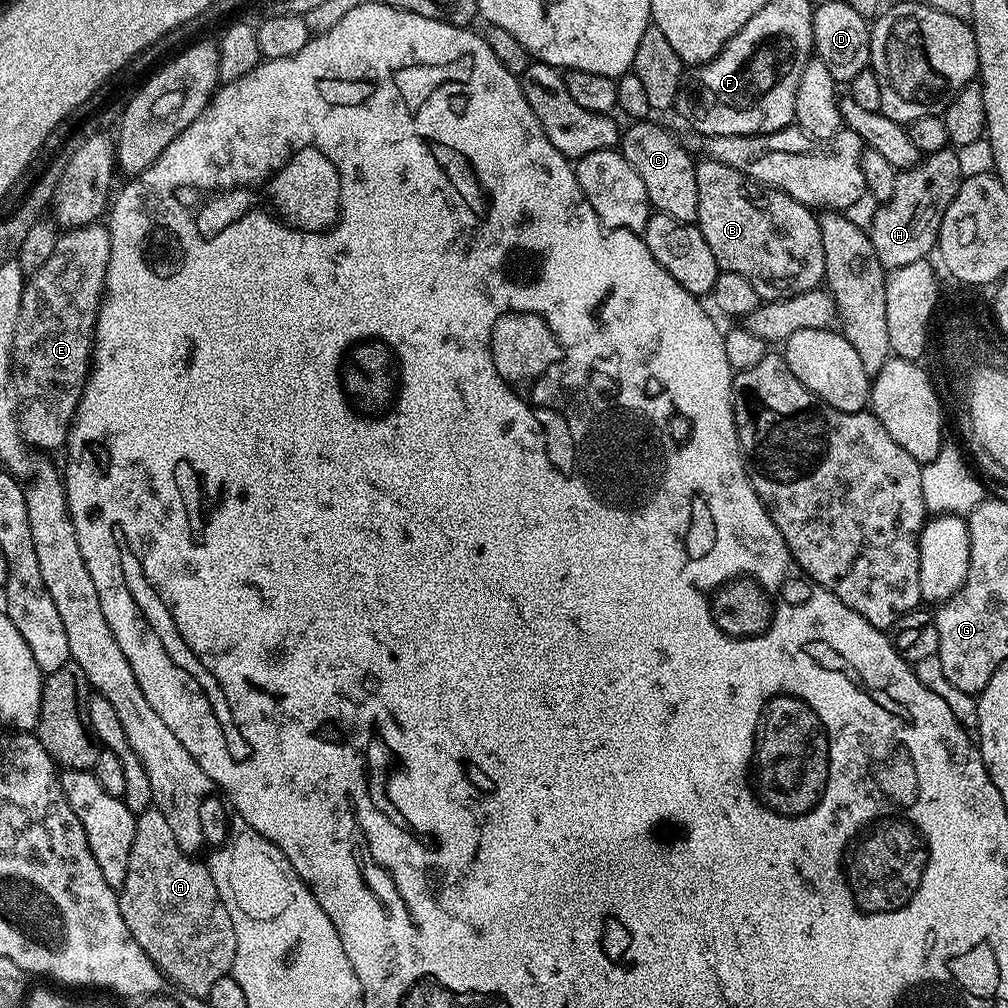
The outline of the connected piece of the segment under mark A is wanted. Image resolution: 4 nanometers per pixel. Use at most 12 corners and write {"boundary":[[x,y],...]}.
{"boundary":[[166,814],[137,815],[120,913],[165,981],[207,997],[234,922]]}

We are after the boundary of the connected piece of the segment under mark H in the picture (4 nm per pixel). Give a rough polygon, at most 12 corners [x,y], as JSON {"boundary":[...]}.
{"boundary":[[951,147],[903,169],[870,237],[886,269],[933,255],[962,186]]}

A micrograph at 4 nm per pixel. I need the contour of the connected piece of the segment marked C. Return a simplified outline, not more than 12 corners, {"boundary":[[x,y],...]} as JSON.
{"boundary":[[629,123],[618,151],[649,205],[698,218],[696,160],[662,125]]}

